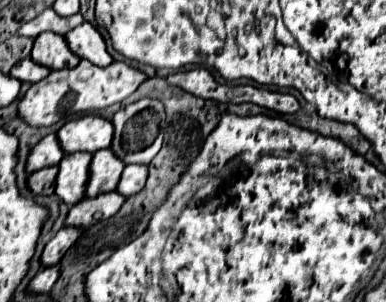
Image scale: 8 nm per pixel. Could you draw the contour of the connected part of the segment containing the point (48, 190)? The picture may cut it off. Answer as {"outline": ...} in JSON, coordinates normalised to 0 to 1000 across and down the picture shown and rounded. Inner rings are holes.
{"outline":[[[124,550],[109,556],[98,570],[83,570],[73,589],[73,616],[88,642],[114,642],[114,649],[135,649],[140,642],[140,609],[145,609],[145,576],[150,576],[150,550]]]}

